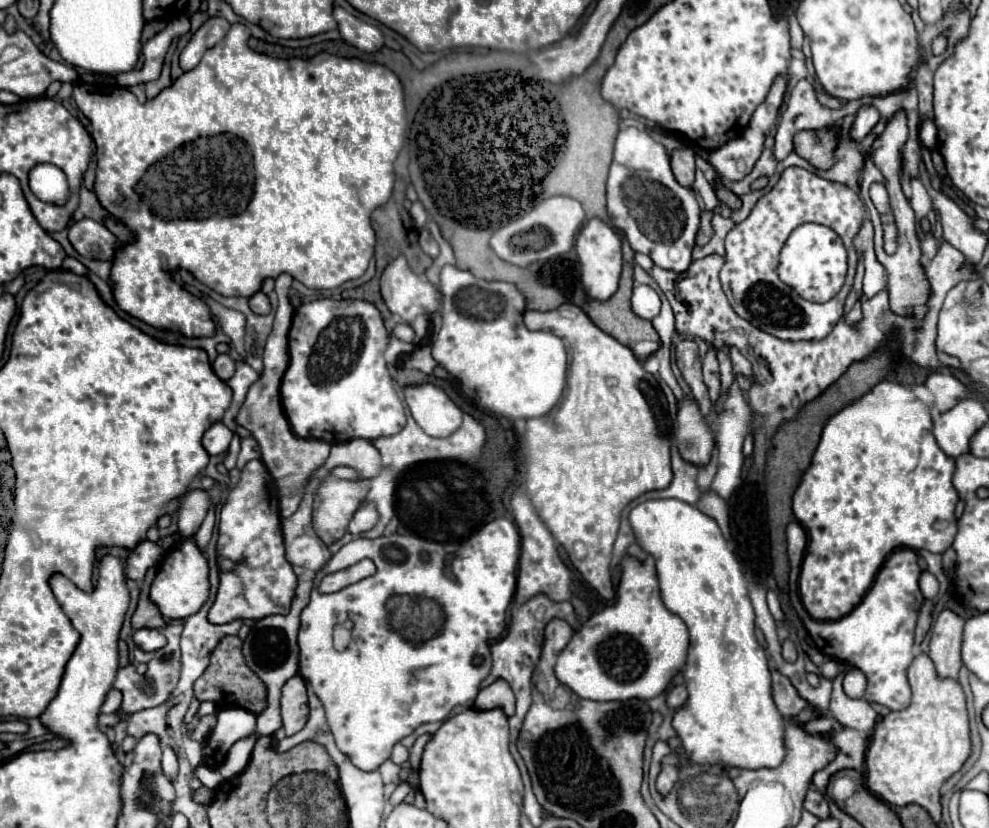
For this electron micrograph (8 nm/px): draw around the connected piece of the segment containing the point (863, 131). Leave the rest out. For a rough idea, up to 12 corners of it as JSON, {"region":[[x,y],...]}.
{"region":[[861,108],[849,138],[861,142],[873,130],[879,112]]}

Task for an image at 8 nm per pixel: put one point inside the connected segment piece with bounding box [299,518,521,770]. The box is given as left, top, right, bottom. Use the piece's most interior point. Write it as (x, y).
(380, 688)

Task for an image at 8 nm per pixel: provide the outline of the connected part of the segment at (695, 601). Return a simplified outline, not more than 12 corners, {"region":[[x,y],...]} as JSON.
{"region":[[677,498],[629,512],[691,634],[687,762],[777,768],[785,718],[741,566]]}

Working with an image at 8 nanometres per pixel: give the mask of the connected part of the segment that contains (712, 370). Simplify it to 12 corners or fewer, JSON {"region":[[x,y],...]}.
{"region":[[713,348],[703,360],[703,378],[711,400],[721,396],[719,362]]}

